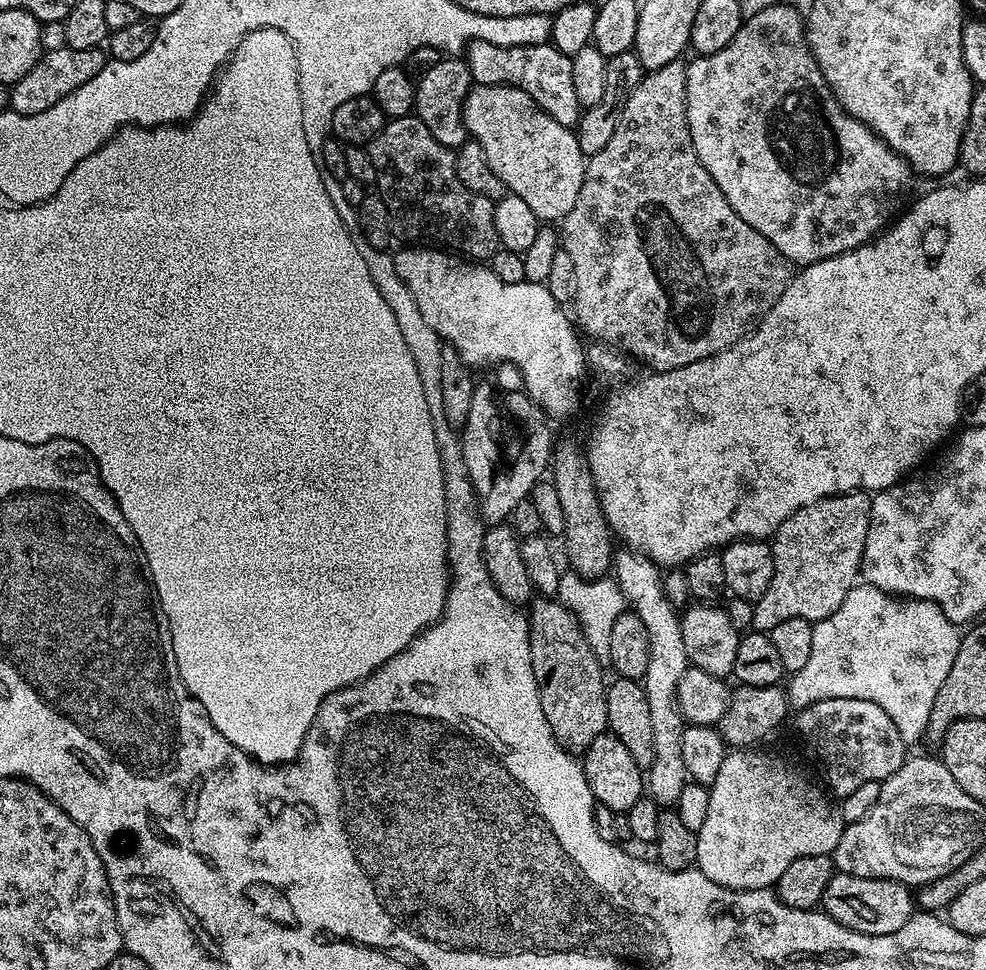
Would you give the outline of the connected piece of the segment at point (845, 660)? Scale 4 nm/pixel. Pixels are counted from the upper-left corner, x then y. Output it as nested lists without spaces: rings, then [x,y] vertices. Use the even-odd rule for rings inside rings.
[[[860,582],[846,594],[846,602],[842,602],[834,614],[815,621],[812,629],[814,643],[810,659],[802,670],[791,673],[786,684],[789,705],[799,710],[826,698],[862,698],[882,706],[882,710],[890,714],[905,745],[912,746],[922,740],[934,698],[938,698],[938,690],[942,690],[942,682],[946,682],[946,674],[950,674],[950,666],[954,666],[954,654],[960,649],[961,629],[946,618],[944,611],[933,600],[899,600],[873,584]]]

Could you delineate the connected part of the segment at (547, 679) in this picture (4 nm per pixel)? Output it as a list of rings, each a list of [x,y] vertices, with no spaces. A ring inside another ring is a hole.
[[[537,595],[528,617],[530,662],[540,688],[540,712],[546,714],[557,742],[573,754],[582,754],[604,732],[609,731],[606,714],[606,668],[599,664],[579,625],[578,618],[556,598]]]

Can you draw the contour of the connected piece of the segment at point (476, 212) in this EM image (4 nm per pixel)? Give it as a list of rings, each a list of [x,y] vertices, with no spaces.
[[[415,114],[389,119],[384,129],[366,147],[376,171],[374,188],[382,202],[386,202],[388,219],[395,235],[397,232],[404,242],[412,246],[447,250],[472,262],[491,261],[500,247],[500,239],[494,230],[495,203],[490,198],[482,198],[482,194],[466,190],[466,186],[458,182],[453,149],[442,146],[442,142],[426,130],[426,122],[419,120]]]

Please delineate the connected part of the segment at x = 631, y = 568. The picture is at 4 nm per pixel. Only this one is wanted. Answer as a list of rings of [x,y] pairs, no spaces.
[[[620,551],[614,556],[615,584],[620,588],[631,611],[642,618],[646,634],[650,634],[650,666],[646,666],[642,683],[646,702],[650,702],[650,727],[654,729],[654,762],[646,770],[646,792],[655,804],[675,806],[678,794],[689,783],[686,762],[682,762],[682,734],[686,721],[676,702],[678,682],[682,682],[682,674],[686,674],[690,667],[686,646],[682,642],[681,613],[667,600],[663,588],[664,577],[658,565],[641,552]]]

